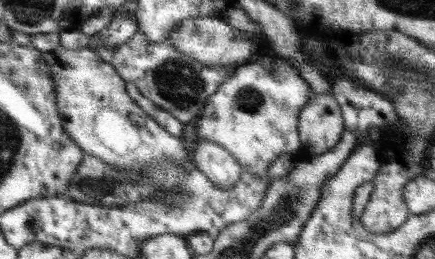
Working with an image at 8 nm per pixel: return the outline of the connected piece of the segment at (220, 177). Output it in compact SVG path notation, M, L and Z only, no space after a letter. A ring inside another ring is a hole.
M198 141L191 160L191 166L210 178L216 188L232 188L239 183L244 172L232 153L213 142Z

